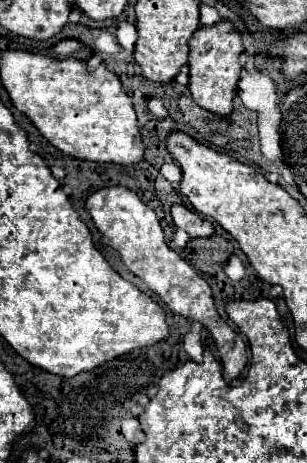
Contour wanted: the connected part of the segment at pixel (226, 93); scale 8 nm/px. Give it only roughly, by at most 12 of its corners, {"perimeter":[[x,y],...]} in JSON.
{"perimeter":[[229,20],[193,32],[189,90],[227,116],[243,68]]}

